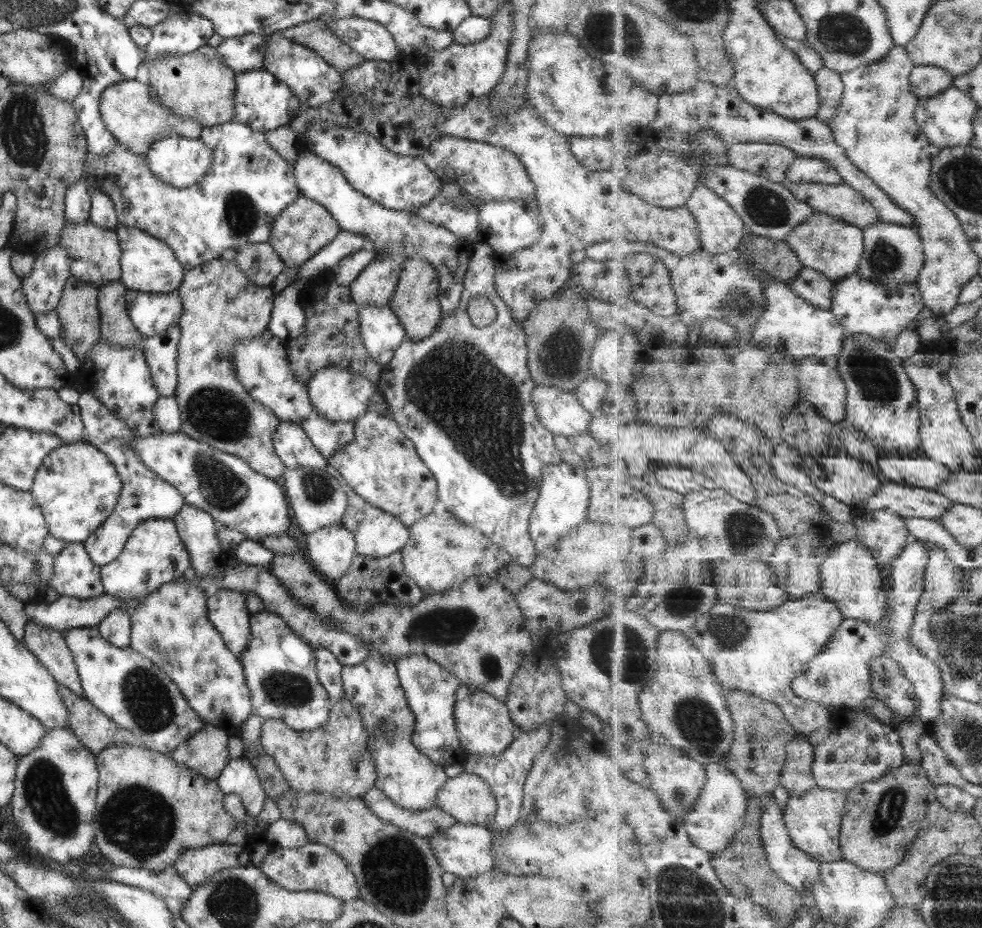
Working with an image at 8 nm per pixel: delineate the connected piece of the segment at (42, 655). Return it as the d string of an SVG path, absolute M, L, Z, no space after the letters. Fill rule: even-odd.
M28 620L24 624L23 643L30 654L49 672L56 683L83 697L83 689L61 632L37 626Z

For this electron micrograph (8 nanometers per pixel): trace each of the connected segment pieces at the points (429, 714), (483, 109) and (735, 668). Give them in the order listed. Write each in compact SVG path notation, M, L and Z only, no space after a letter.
M423 655L401 656L394 664L406 703L414 716L411 744L423 756L431 759L438 768L454 764L461 765L467 756L460 747L453 716L455 693L460 682Z
M491 92L489 95L469 100L464 106L450 109L444 122L437 124L436 130L443 137L485 142L511 152L524 166L527 178L534 186L536 207L541 222L539 238L526 249L519 249L511 254L492 253L496 295L509 309L515 323L523 323L523 320L527 318L532 308L534 309L540 300L546 300L559 289L569 285L569 275L573 265L569 260L569 254L575 250L584 250L591 244L615 239L654 244L681 255L693 254L702 249L702 234L697 219L689 208L682 206L672 209L655 206L654 203L649 203L646 199L627 191L623 180L615 174L609 174L607 169L592 171L589 167L583 166L570 153L568 138L543 124L527 100L521 107L511 111L509 115L491 116L491 106L493 105L491 105L490 98L494 96L490 96L490 94Z
M809 598L808 600L790 600L786 605L768 611L752 611L737 608L733 604L717 604L710 612L698 618L695 626L687 631L687 636L699 647L710 660L714 674L728 690L743 689L755 696L774 702L782 707L791 726L795 727L801 737L808 738L811 733L825 727L835 712L821 703L811 702L795 694L793 682L799 675L805 675L808 666L834 637L834 632L845 620L842 611L833 602L825 598Z

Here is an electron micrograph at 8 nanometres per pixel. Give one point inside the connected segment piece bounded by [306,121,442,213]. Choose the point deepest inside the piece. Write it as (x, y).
(403, 183)

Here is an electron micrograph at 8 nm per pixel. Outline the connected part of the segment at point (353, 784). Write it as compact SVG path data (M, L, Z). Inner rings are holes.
M345 698L332 705L323 726L309 733L291 730L278 720L263 720L260 726L260 745L264 752L274 760L283 778L288 782L289 788L294 791L327 793L335 799L347 800L361 797L366 790L373 787L376 774L373 759L368 751L367 734L365 734L359 713Z

